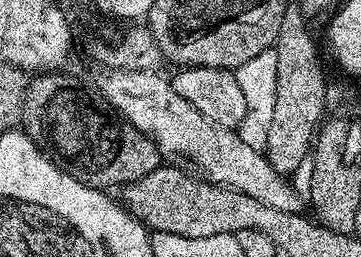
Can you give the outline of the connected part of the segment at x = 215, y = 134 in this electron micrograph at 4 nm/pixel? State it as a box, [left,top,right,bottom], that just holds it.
[93,68,305,214]

